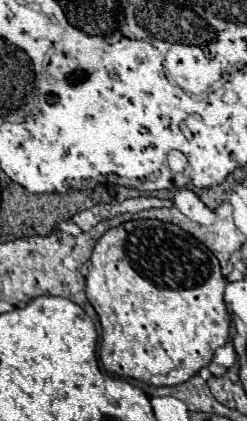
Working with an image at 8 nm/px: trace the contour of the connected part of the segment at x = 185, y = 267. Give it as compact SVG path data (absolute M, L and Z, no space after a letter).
M130 220L104 232L104 236L94 246L92 258L88 262L88 276L86 276L86 296L90 304L94 306L100 318L100 324L102 324L100 360L104 364L104 370L108 374L114 374L120 378L134 378L134 380L140 380L152 386L176 386L176 384L186 382L190 376L198 374L198 370L212 360L216 348L224 346L230 338L230 320L228 320L228 312L224 304L224 288L226 288L226 278L220 272L220 264L216 256L202 242L198 242L194 236L190 236L176 224L166 224L160 220Z

